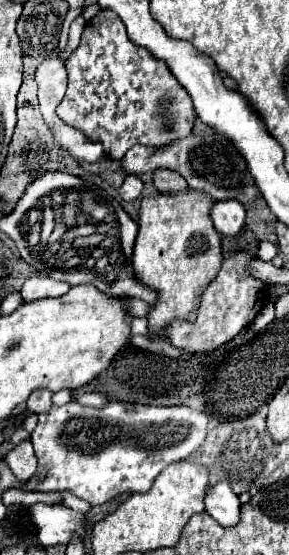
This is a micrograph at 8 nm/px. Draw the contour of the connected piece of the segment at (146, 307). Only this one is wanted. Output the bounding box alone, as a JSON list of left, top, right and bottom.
[125,298,151,315]

